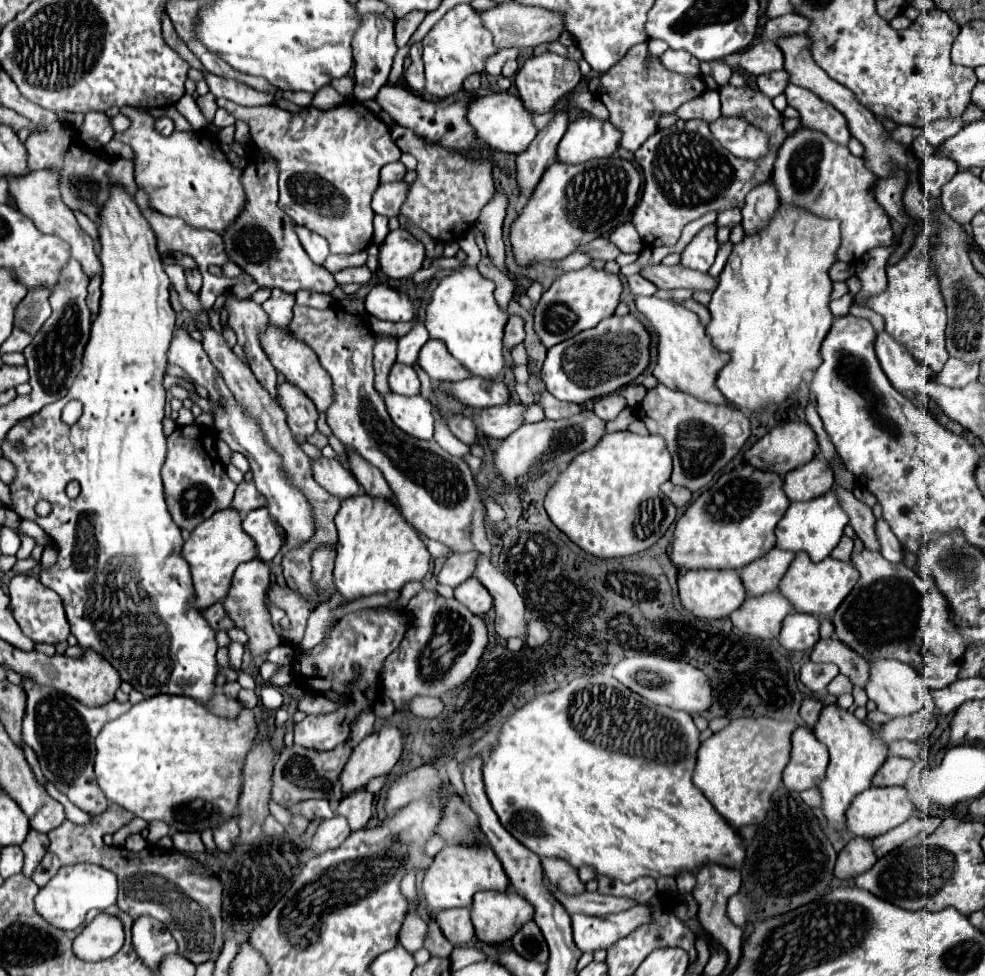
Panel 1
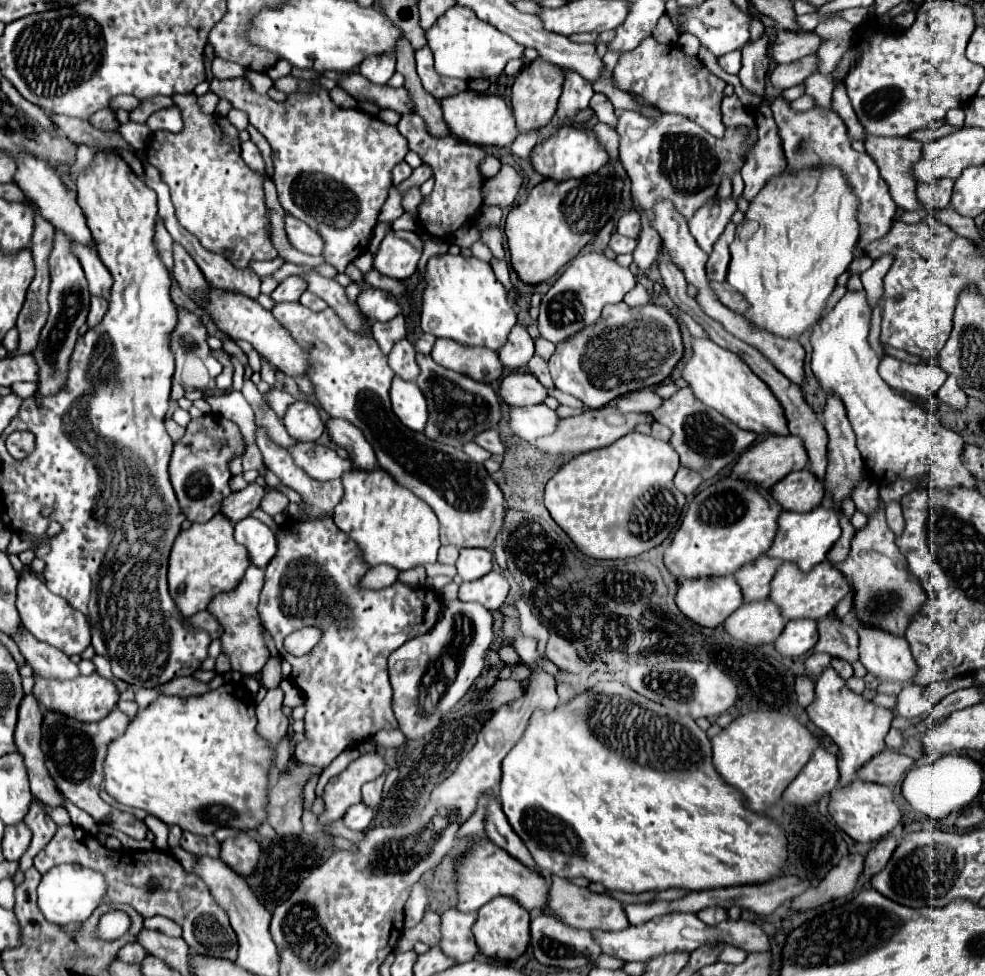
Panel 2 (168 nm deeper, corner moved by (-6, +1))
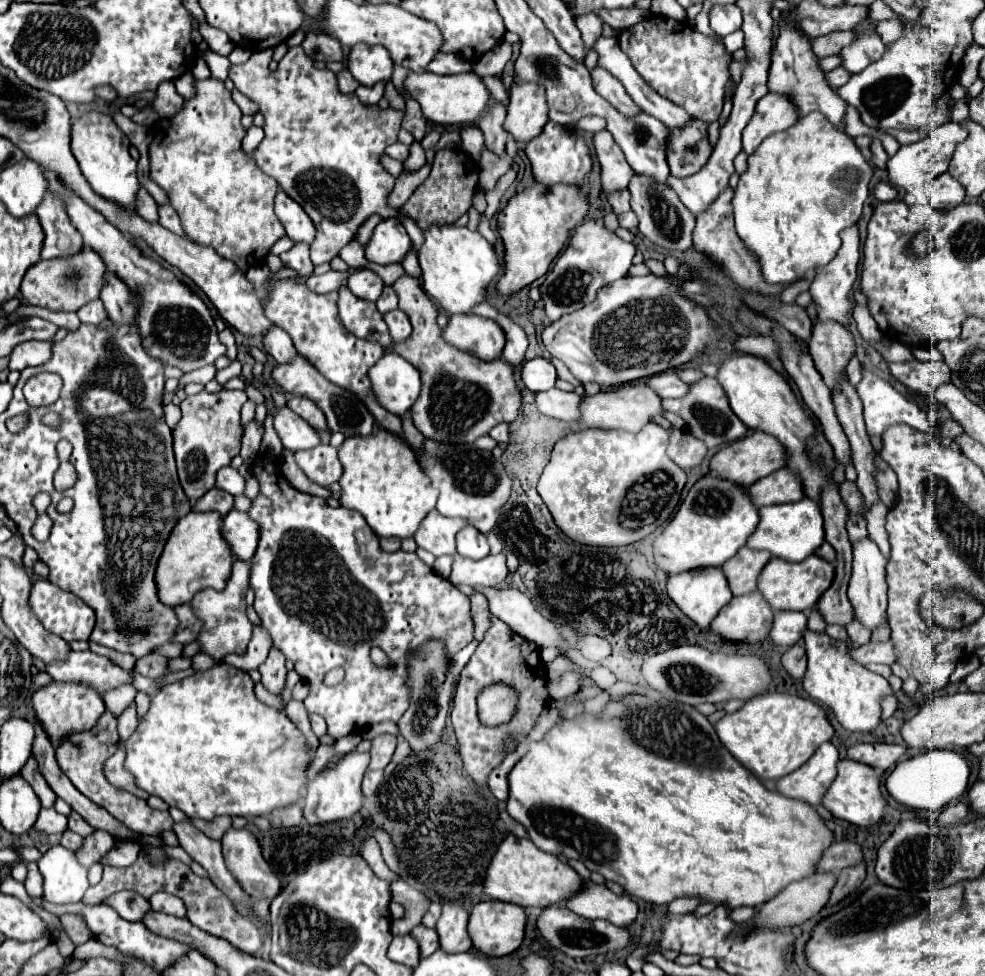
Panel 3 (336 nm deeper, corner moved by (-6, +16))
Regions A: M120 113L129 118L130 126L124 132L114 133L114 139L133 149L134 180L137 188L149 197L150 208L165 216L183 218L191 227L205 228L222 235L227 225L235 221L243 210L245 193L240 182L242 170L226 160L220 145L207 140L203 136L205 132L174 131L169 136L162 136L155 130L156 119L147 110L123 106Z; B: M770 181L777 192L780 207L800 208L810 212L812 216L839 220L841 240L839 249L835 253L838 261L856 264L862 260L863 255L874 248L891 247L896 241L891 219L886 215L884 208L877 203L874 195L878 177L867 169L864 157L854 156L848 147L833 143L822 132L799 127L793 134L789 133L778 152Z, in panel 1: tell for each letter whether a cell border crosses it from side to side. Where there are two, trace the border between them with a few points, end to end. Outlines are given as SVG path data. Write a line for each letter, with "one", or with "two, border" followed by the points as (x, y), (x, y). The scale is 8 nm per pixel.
A: one
B: one

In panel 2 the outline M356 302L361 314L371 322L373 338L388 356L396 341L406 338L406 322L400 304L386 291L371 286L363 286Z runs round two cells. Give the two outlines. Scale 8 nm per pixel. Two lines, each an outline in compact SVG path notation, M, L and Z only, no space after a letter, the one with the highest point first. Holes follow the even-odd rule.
M363 286L356 302L361 314L371 323L390 321L400 312L400 304L394 297L371 286Z
M401 312L390 321L372 322L371 329L373 338L377 341L383 353L385 353L385 356L389 355L396 341L406 338L407 333L405 317Z

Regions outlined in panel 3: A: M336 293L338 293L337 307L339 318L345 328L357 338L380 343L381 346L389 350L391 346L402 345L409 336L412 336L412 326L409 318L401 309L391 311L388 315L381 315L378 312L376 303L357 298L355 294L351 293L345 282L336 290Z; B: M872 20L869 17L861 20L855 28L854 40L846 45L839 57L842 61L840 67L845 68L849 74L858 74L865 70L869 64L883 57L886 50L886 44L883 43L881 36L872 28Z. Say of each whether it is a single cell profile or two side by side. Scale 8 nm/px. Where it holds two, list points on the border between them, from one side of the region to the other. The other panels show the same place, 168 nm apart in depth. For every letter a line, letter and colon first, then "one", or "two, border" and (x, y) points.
A: two, border (384, 315), (383, 318), (389, 330), (392, 345)
B: one

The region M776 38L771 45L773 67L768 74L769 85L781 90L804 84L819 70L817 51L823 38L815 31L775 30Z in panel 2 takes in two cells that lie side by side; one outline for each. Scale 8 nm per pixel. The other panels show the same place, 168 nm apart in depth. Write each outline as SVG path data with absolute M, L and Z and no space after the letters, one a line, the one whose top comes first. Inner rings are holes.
M775 30L776 38L771 45L771 58L775 64L794 63L802 57L815 55L823 38L815 31Z
M817 54L802 57L794 63L775 64L768 74L769 85L781 90L804 84L805 80L819 70Z

